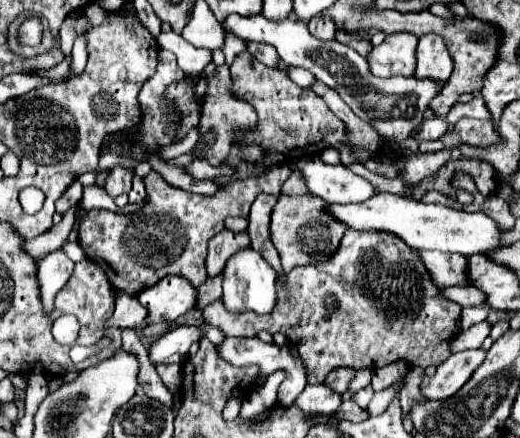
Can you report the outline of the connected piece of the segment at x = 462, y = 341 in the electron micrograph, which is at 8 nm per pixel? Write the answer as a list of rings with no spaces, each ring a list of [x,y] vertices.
[[[481,322],[471,326],[465,332],[459,332],[455,336],[455,340],[451,340],[451,352],[461,352],[461,350],[471,350],[471,348],[481,348],[483,340],[489,336],[491,332],[491,324],[489,322]]]

